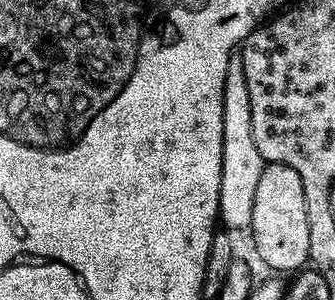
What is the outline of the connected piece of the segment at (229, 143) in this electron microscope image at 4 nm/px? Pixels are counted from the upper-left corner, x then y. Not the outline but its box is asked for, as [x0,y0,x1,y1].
[218,59,263,230]

